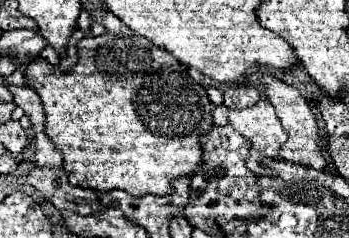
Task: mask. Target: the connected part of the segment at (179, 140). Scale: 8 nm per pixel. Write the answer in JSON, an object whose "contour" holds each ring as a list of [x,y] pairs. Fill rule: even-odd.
{"contour":[[[89,35],[77,41],[77,49],[79,61],[71,71],[63,71],[39,57],[29,61],[23,69],[29,87],[33,87],[41,97],[45,109],[45,131],[63,153],[63,169],[69,183],[95,191],[121,189],[133,197],[173,193],[171,181],[175,177],[195,173],[199,169],[199,137],[213,125],[213,103],[209,101],[203,85],[195,83],[187,73],[187,67],[177,63],[173,55],[145,39],[139,39],[137,35]]]}

